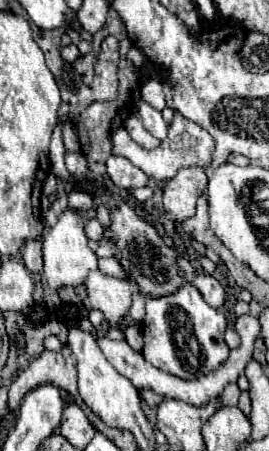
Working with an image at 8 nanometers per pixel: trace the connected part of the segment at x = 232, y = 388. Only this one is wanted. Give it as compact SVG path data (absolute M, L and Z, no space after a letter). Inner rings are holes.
M229 384L225 390L223 390L223 394L221 394L221 404L223 406L235 406L237 404L237 400L239 400L239 388L237 388L237 384Z

